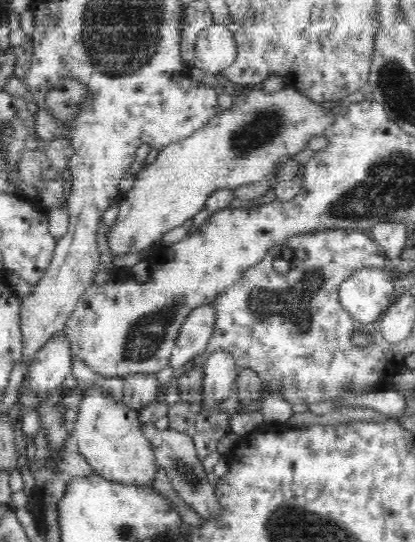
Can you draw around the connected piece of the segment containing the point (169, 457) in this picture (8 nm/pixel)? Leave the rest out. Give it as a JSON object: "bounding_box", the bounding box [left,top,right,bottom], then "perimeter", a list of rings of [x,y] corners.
{"bounding_box":[141,423,221,520],"perimeter":[[[151,423],[142,424],[141,430],[149,440],[151,448],[153,448],[156,464],[165,470],[175,492],[179,494],[181,500],[190,509],[193,509],[199,517],[205,520],[221,515],[221,503],[217,499],[216,492],[213,491],[213,486],[207,481],[207,473],[203,469],[201,459],[197,457],[194,438],[181,431],[172,432],[169,427],[164,430],[157,429]]]}

